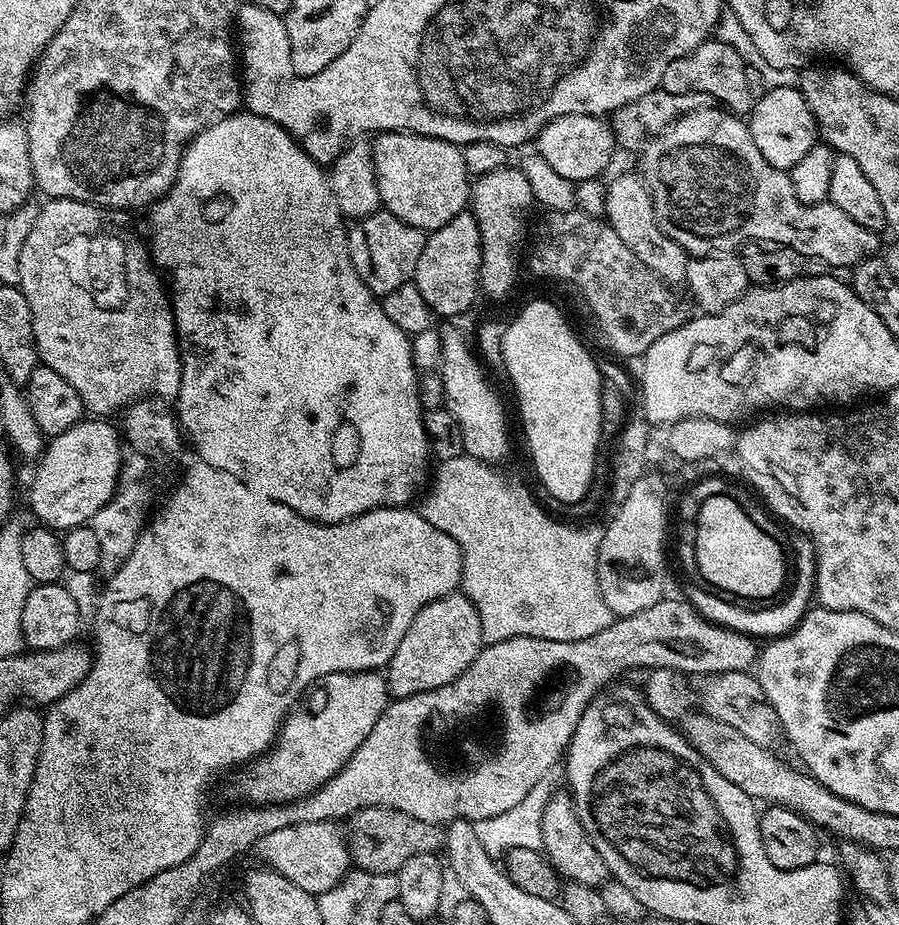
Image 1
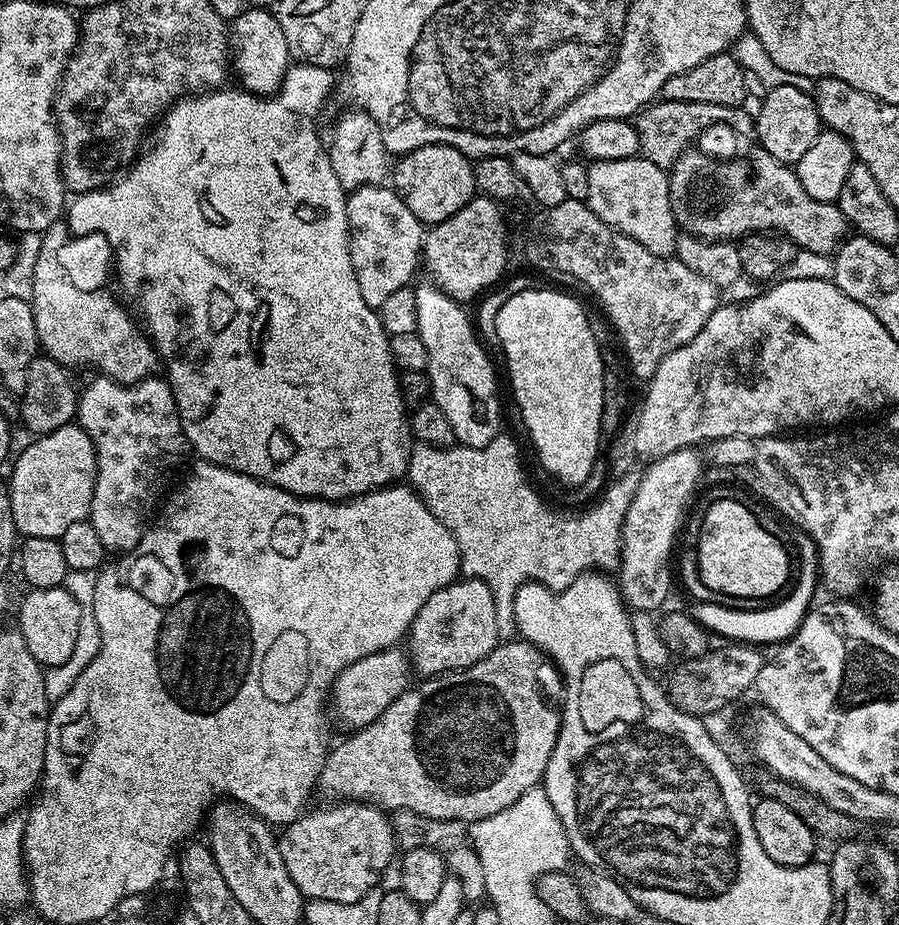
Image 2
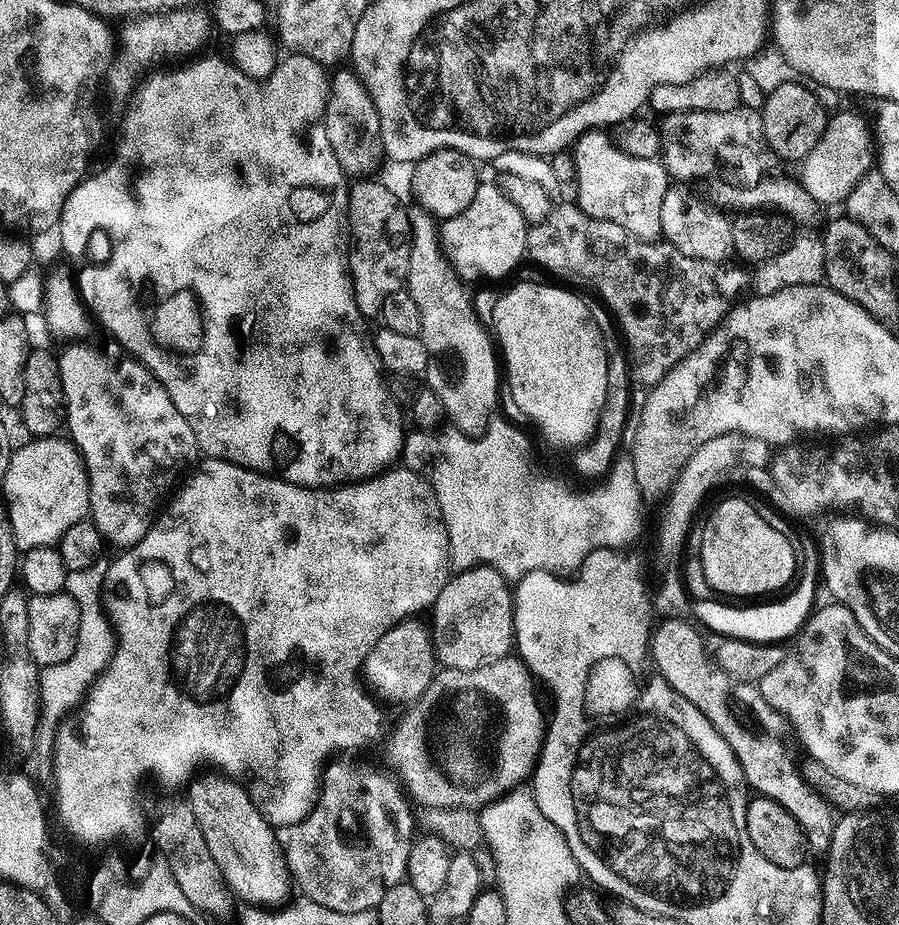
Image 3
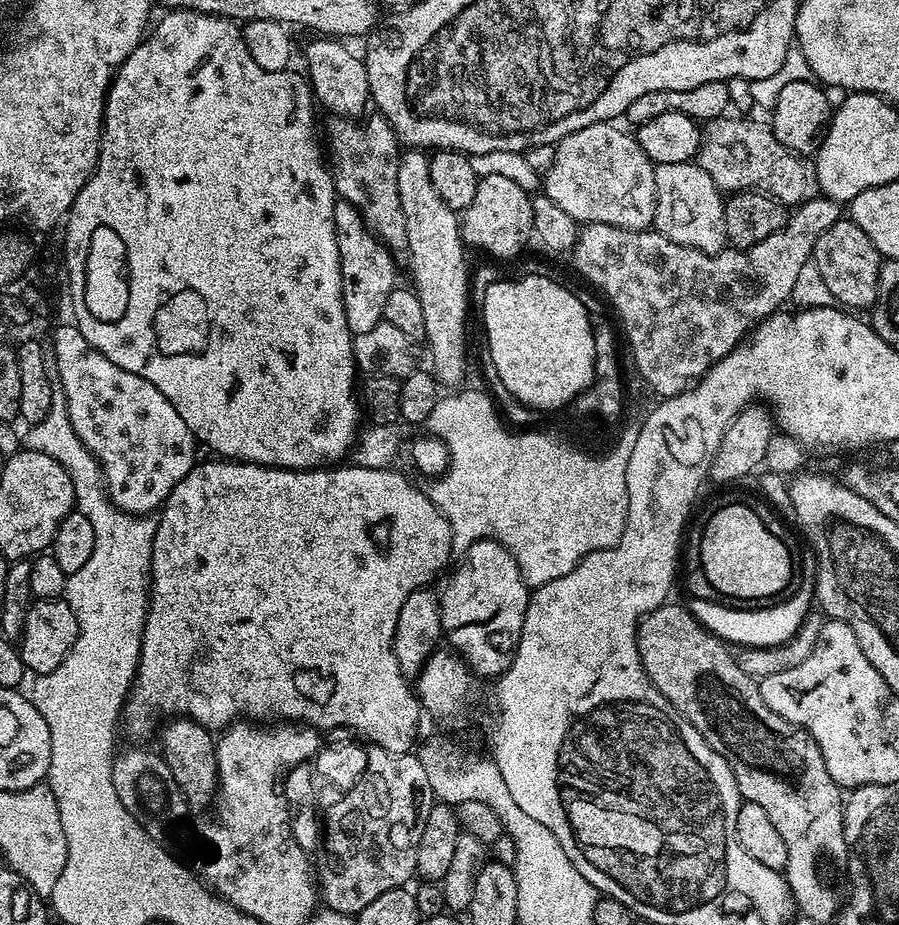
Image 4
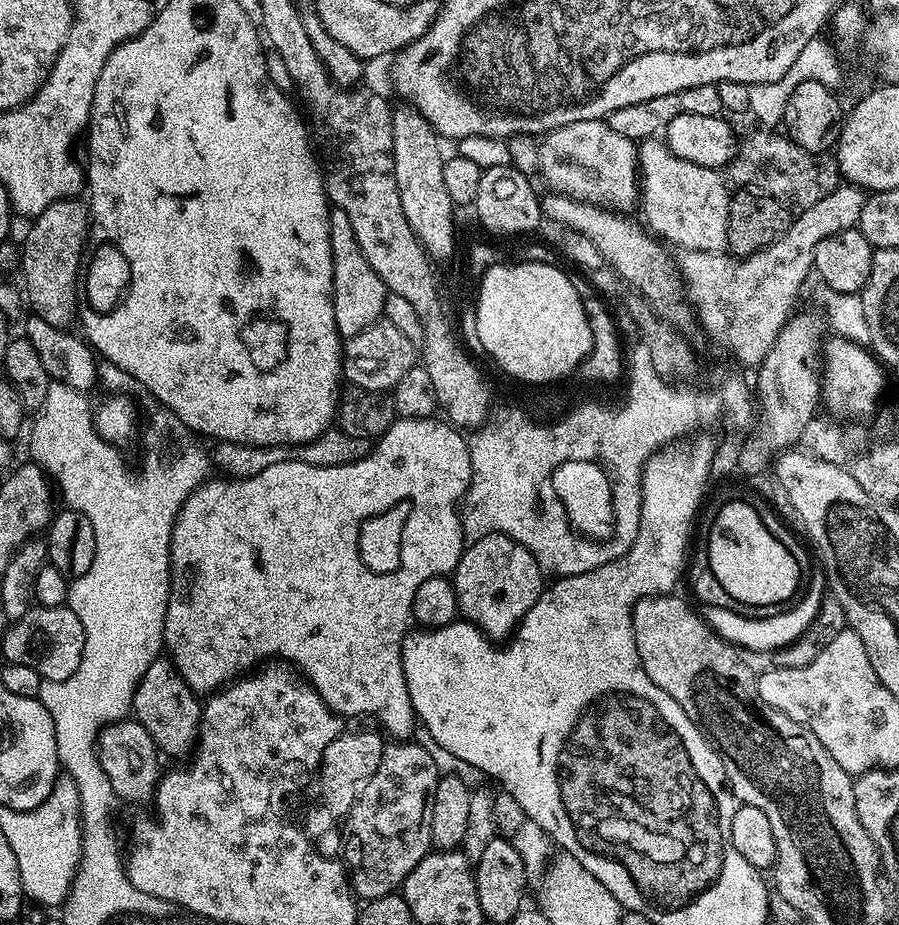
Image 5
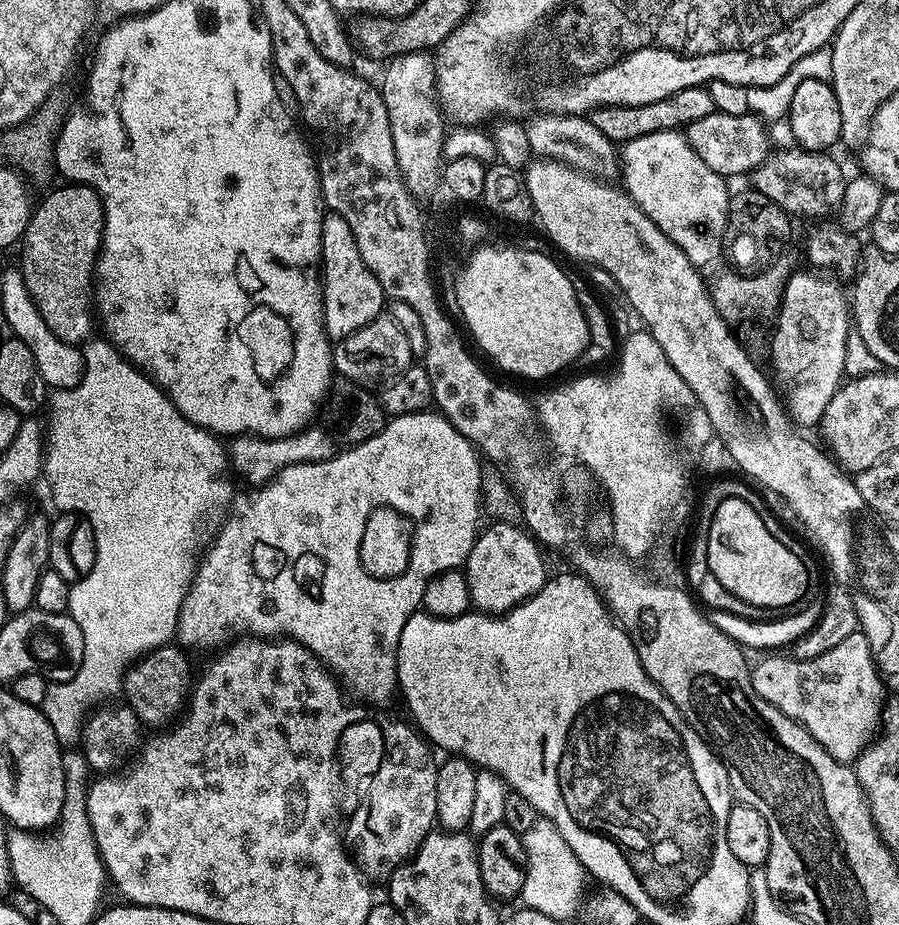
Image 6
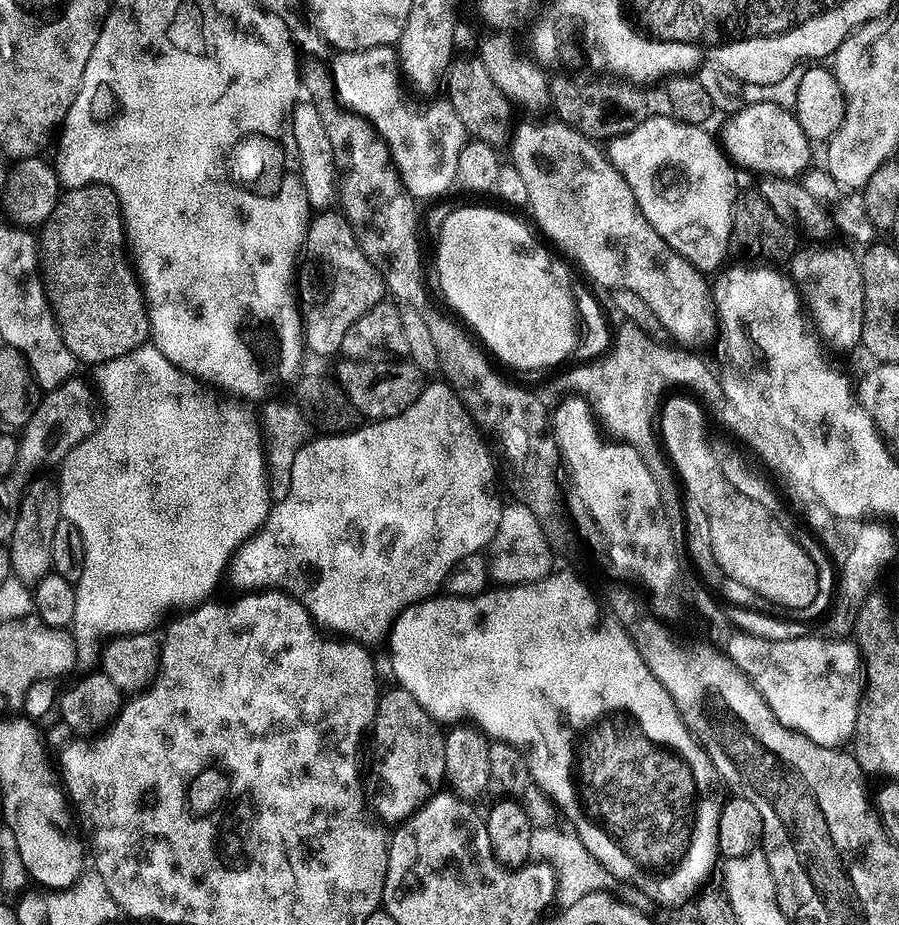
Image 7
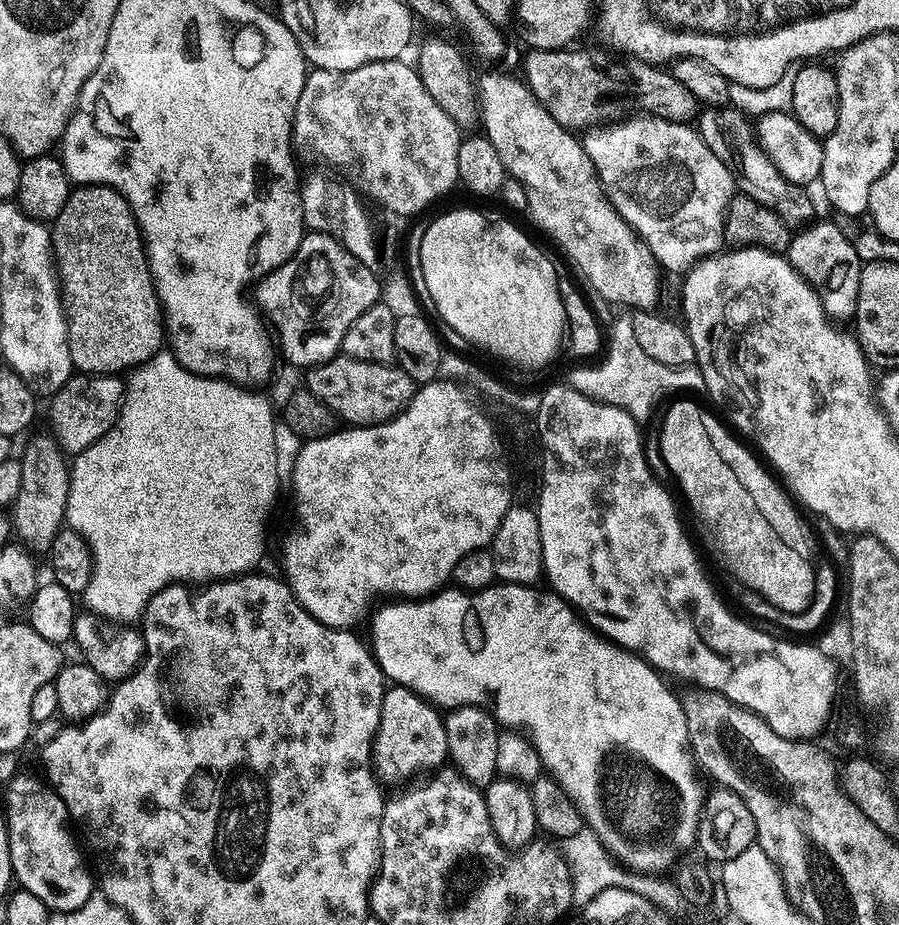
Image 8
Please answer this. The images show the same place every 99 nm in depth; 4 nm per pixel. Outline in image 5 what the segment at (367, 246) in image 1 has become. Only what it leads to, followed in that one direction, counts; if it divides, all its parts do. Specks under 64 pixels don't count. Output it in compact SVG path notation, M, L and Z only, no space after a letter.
M332 208L328 213L330 226L330 250L332 251L332 301L334 302L334 322L338 326L341 337L362 334L366 326L381 319L384 315L384 303L388 297L388 289L384 287L382 278L366 262L366 254L362 254L362 246L358 246L358 238L354 238L354 229L350 226L350 218L342 214L342 210Z

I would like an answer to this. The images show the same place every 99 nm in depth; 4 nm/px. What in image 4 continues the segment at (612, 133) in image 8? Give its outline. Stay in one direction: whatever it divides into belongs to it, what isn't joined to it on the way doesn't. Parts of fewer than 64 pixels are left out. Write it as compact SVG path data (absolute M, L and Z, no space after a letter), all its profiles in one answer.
M699 163L658 164L656 170L655 231L687 248L703 252L723 252L725 197L717 188L714 178L702 170Z

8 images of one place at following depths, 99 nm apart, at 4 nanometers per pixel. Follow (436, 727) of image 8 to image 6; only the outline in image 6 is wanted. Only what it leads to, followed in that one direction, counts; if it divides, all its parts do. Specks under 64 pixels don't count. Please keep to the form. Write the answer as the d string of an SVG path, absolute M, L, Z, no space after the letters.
M379 717L385 754L377 772L363 785L364 797L352 812L352 821L346 824L346 847L361 872L373 881L391 876L437 823L438 760L432 757L433 745L405 720Z

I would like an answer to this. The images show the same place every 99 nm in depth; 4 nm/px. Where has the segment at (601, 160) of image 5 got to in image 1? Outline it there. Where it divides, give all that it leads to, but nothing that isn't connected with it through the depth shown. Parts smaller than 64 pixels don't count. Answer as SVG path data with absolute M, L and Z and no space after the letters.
M639 175L620 176L617 180L607 181L607 192L605 194L605 212L606 222L626 242L629 250L634 250L638 254L638 259L650 269L654 275L669 286L678 286L684 284L684 275L686 266L690 259L689 253L685 252L674 238L670 238L658 226L656 217L656 206L652 202L652 194L645 186L643 179Z

